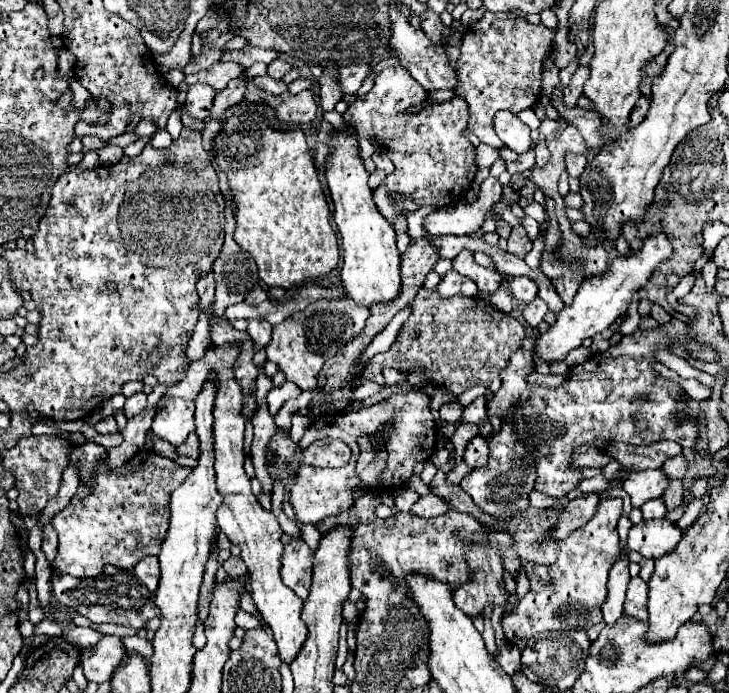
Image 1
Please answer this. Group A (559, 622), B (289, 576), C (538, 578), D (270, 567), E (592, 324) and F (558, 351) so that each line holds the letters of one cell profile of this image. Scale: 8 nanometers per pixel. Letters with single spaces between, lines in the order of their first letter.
A C
B
D
E F

